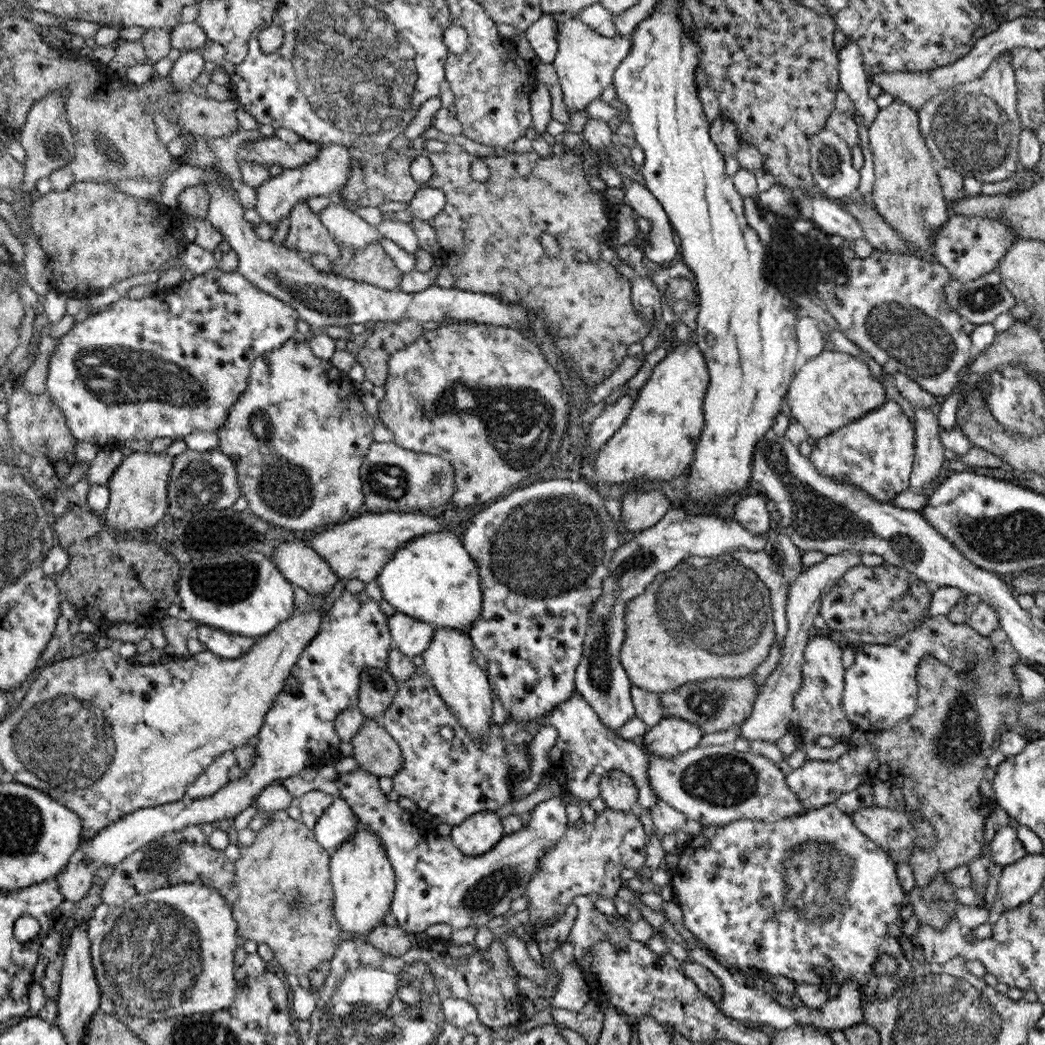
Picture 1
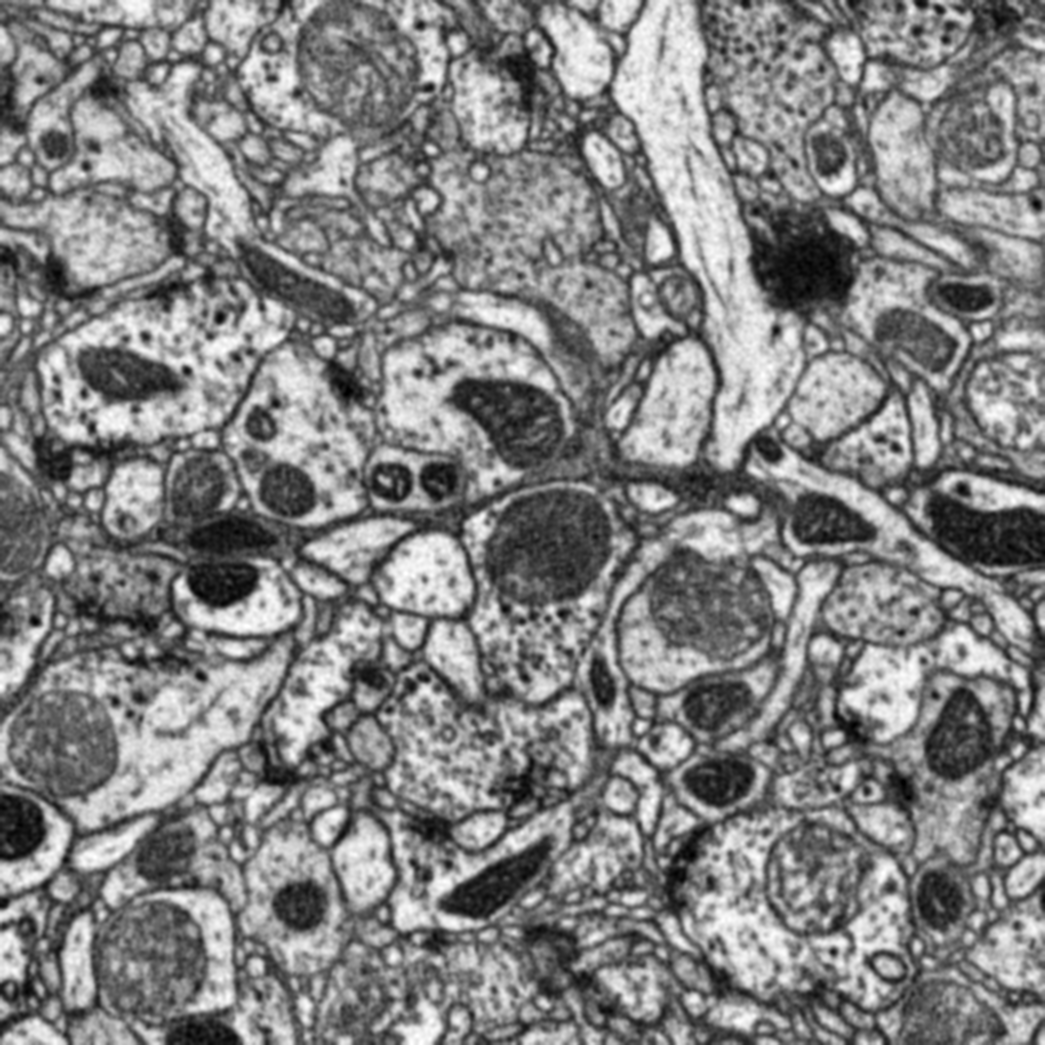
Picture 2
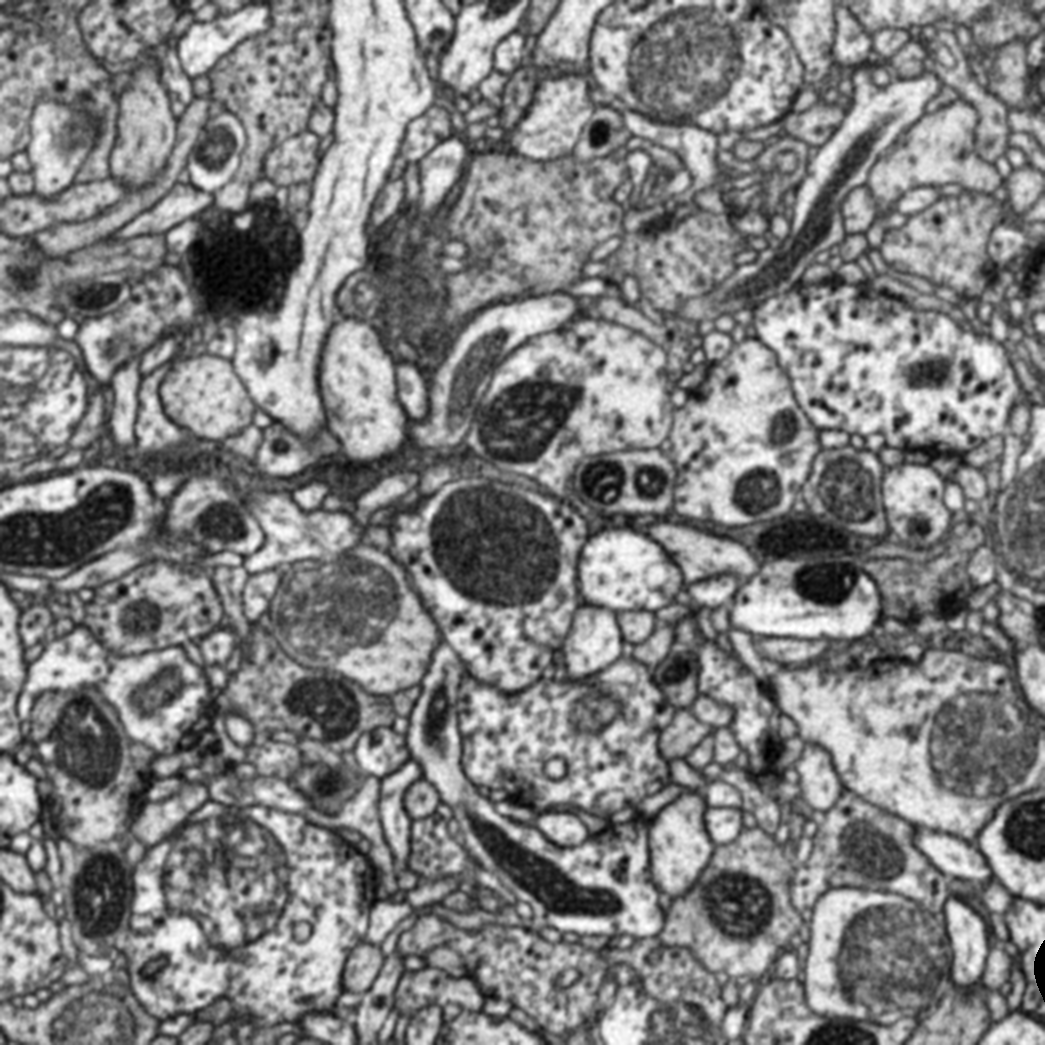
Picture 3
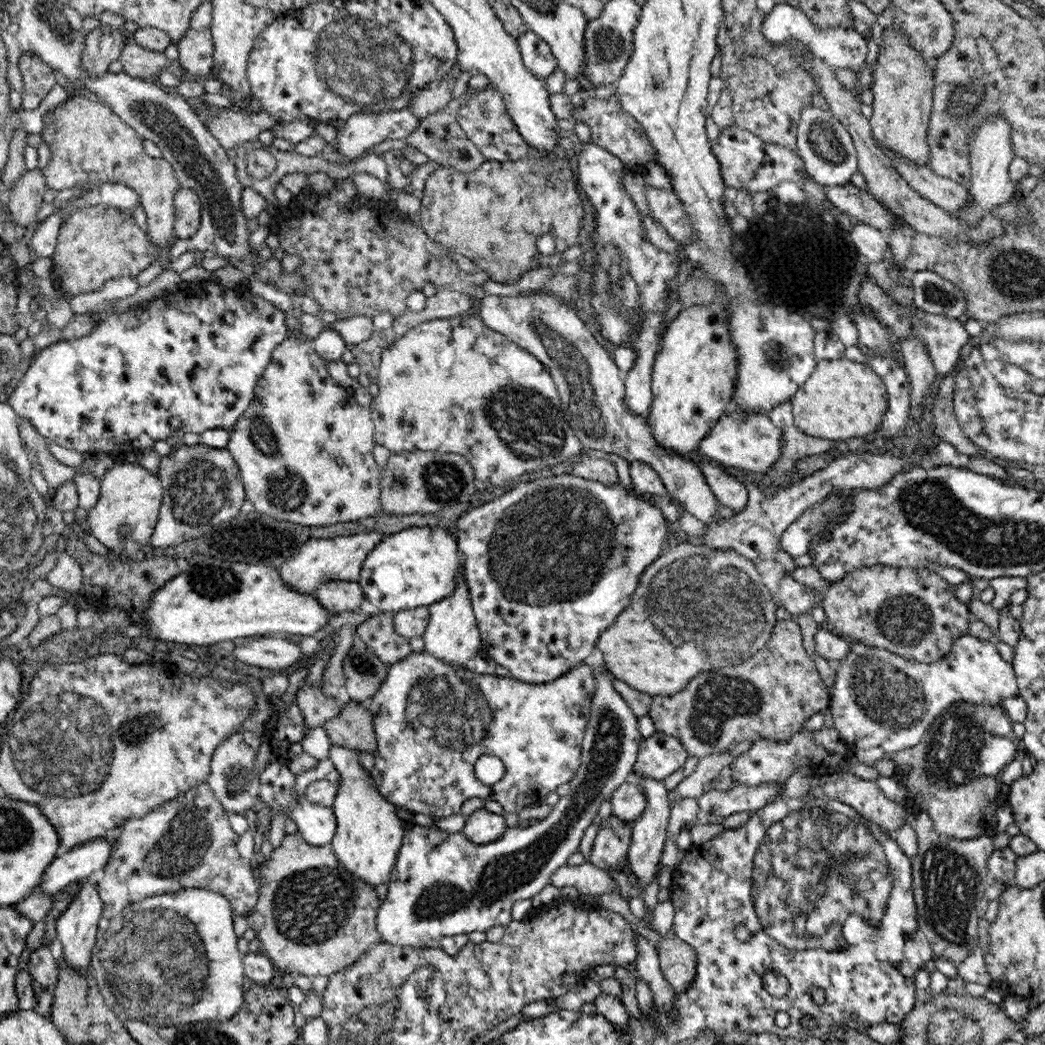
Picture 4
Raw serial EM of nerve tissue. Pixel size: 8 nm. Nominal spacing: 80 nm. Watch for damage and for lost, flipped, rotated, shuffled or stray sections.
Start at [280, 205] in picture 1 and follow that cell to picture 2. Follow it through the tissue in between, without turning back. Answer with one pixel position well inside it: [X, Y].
[334, 174]

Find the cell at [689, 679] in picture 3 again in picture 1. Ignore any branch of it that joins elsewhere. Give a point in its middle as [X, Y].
[378, 689]

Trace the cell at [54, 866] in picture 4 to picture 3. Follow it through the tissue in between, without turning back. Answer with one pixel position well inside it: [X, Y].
[954, 858]

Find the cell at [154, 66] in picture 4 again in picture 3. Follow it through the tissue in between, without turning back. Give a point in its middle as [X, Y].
[908, 62]

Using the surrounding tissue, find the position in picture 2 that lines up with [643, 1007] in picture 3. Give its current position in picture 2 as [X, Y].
[401, 1007]

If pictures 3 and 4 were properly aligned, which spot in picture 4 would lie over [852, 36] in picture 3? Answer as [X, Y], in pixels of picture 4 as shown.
[192, 36]

